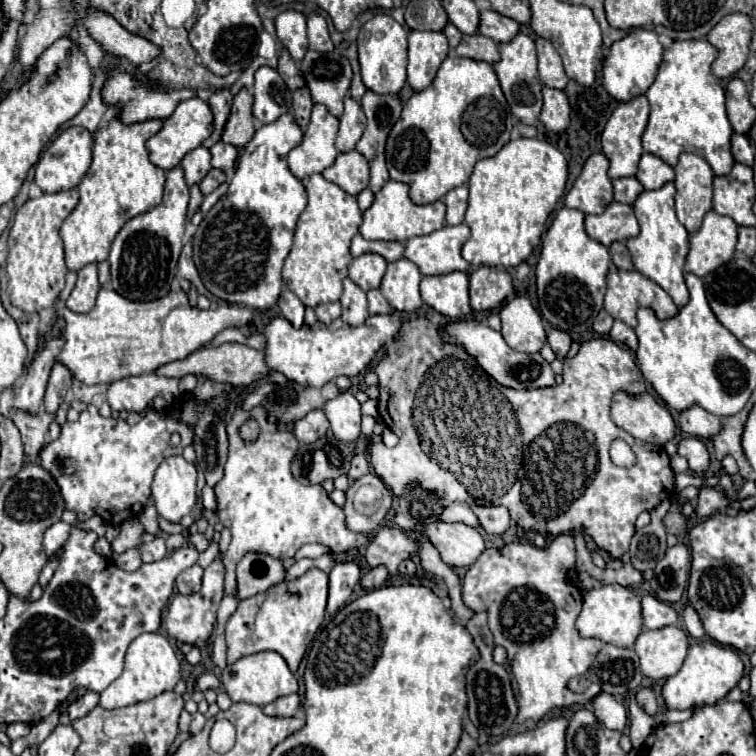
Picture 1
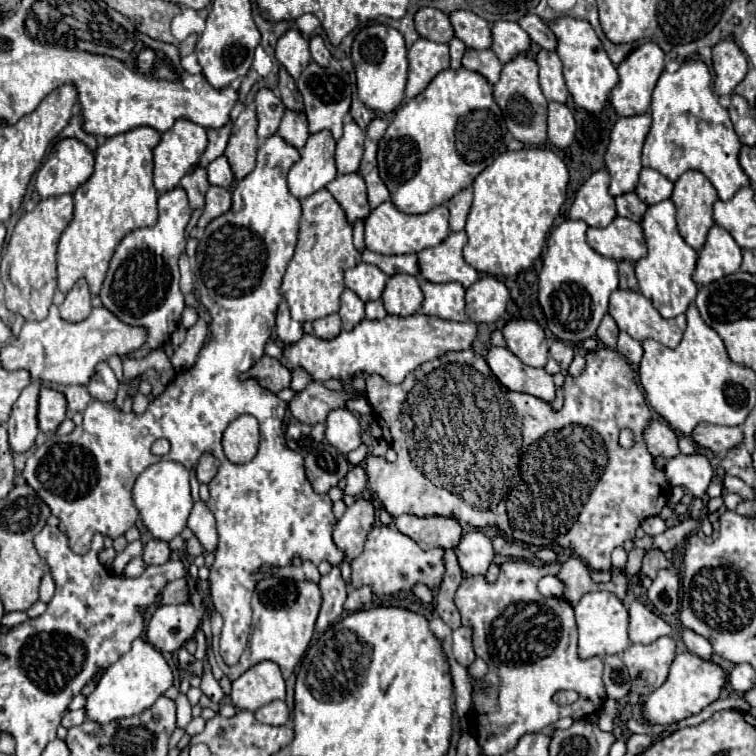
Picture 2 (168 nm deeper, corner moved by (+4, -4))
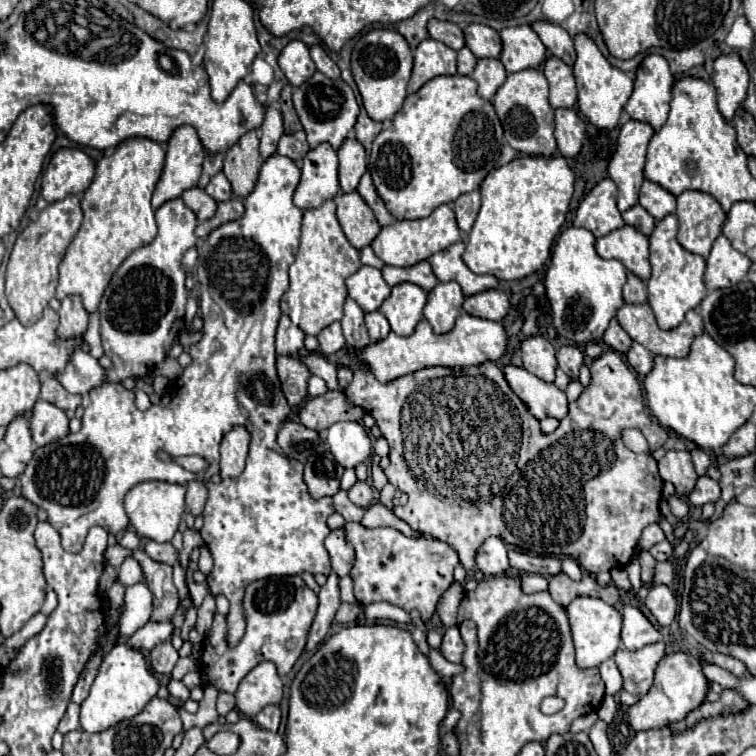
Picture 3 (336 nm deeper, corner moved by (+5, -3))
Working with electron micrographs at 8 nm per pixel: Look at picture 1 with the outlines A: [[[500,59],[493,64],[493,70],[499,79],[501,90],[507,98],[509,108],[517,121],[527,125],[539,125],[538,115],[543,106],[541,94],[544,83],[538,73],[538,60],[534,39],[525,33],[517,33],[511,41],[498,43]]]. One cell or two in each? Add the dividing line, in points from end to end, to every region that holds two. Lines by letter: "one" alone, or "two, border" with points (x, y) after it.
A: one

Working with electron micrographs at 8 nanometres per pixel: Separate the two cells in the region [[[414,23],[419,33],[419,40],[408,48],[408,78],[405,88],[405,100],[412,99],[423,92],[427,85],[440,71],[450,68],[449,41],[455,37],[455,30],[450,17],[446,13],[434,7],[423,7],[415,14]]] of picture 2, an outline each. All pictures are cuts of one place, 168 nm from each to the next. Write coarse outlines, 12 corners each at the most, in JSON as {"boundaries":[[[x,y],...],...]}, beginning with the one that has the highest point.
{"boundaries":[[[434,7],[417,11],[420,37],[448,44],[456,36],[450,17]],[[420,37],[408,48],[405,100],[450,68],[449,44]]]}

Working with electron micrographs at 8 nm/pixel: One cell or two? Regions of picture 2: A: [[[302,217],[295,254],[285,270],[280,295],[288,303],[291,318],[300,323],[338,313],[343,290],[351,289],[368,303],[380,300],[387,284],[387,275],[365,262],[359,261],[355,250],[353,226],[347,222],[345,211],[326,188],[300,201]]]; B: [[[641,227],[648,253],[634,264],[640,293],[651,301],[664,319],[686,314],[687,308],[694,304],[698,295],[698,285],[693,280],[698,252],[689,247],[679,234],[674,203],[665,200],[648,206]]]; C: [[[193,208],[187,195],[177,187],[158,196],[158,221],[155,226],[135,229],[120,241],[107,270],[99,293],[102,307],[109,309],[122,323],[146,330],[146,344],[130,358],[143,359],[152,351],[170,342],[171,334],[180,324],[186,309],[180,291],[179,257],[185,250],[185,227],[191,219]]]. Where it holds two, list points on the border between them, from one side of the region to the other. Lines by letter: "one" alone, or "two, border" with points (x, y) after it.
A: two, border (359, 261), (343, 274), (343, 283), (346, 287)
B: one
C: one

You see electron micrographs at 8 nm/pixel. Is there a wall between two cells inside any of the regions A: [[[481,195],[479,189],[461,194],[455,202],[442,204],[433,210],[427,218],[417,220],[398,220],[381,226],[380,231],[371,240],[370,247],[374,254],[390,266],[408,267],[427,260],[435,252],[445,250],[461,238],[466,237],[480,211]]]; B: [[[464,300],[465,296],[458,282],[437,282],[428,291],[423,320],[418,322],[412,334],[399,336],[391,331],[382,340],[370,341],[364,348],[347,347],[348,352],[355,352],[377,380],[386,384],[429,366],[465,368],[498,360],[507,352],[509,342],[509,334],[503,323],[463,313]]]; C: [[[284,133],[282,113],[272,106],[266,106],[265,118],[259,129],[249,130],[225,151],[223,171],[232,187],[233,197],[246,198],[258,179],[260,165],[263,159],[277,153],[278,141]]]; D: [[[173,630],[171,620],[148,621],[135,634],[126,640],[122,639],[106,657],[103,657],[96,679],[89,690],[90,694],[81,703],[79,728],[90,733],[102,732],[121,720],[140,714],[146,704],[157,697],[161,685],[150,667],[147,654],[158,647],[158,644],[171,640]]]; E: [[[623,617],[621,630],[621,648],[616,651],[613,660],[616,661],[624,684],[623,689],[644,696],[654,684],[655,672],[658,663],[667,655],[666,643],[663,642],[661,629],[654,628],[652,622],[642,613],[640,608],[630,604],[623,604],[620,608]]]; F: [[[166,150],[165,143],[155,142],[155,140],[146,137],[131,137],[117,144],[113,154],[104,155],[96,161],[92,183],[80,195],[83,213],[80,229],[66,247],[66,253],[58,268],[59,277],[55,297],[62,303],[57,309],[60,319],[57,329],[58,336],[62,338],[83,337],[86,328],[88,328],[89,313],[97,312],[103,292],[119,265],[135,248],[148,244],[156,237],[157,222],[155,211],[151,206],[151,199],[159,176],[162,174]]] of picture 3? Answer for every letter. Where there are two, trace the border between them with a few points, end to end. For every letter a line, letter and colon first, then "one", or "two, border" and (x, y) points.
A: two, border (450, 204), (455, 222), (462, 236)
B: two, border (462, 312), (455, 319), (453, 326), (443, 333), (437, 333), (423, 319)
C: two, border (257, 129), (258, 151), (262, 159)
D: two, border (126, 640), (129, 645), (142, 650), (146, 655)
E: two, border (662, 641), (655, 641), (638, 649), (627, 649), (622, 645)
F: two, border (61, 301), (67, 295), (77, 294), (81, 298), (83, 307), (89, 312)

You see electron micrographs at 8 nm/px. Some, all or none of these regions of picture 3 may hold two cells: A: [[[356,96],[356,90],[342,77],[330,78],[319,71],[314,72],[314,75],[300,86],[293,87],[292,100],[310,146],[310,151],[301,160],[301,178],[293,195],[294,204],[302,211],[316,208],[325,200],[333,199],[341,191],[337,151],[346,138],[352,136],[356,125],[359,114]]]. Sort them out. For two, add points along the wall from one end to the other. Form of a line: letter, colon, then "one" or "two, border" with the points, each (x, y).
A: two, border (310, 149), (321, 141), (327, 141), (336, 151)

